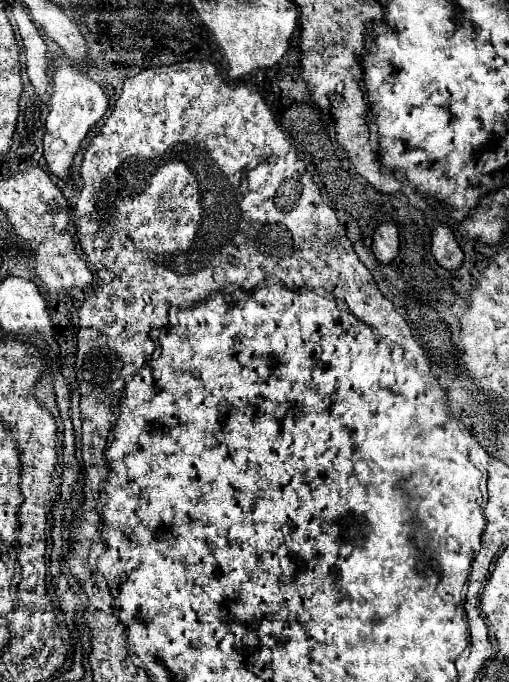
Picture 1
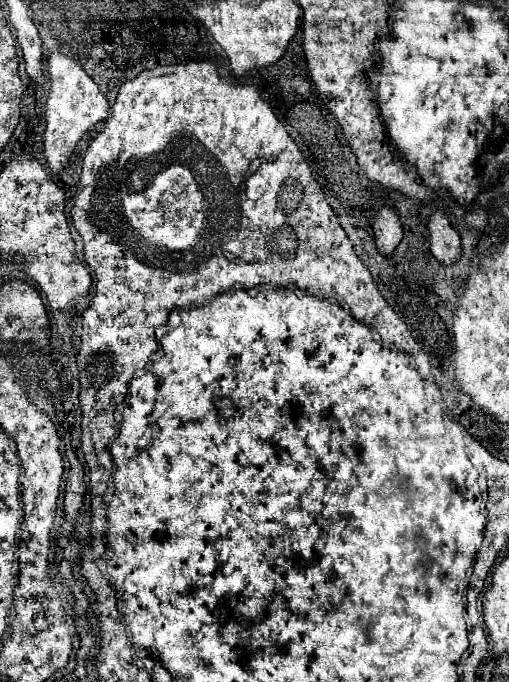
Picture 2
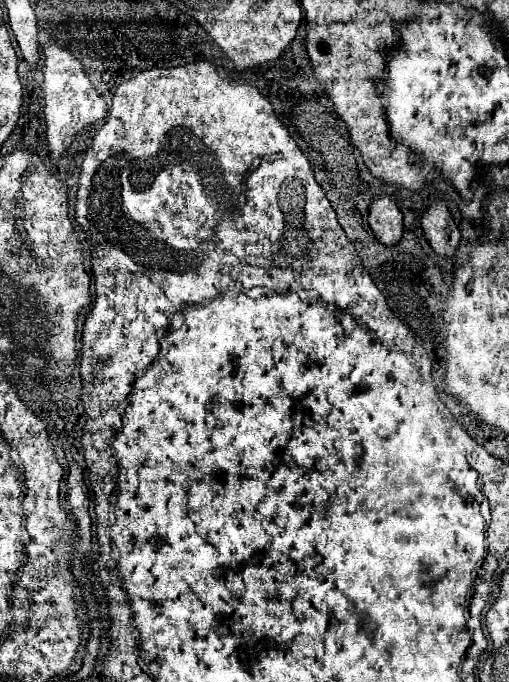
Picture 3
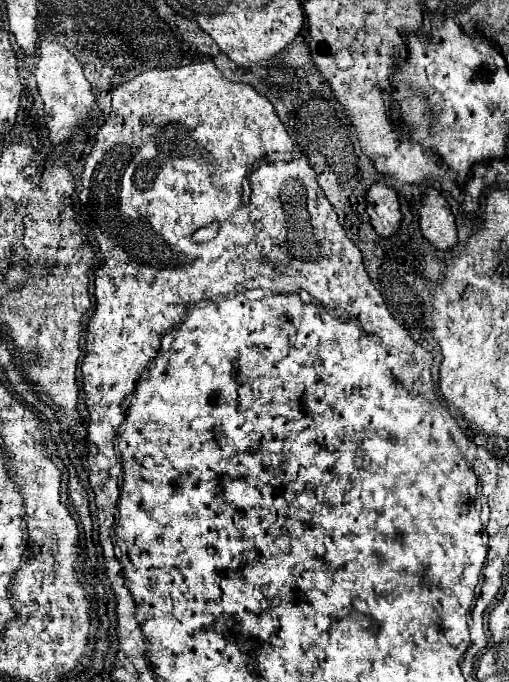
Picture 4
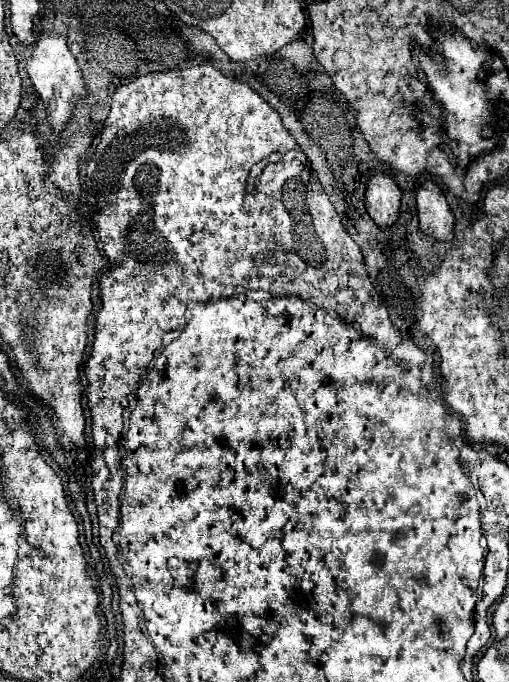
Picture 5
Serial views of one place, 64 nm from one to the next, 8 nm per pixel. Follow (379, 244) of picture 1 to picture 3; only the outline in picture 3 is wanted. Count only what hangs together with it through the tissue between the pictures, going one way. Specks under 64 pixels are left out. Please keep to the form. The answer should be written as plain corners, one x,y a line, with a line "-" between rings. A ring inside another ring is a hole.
388,196
374,200
368,222
370,222
370,228
376,236
376,240
382,242
384,246
394,246
400,242
400,238
402,238
402,212

